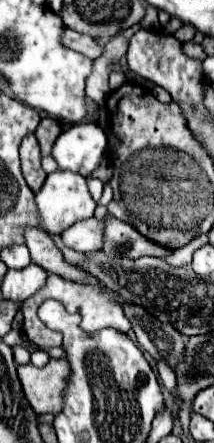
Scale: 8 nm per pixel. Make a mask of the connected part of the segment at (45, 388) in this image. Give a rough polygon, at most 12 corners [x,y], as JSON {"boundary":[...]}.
{"boundary":[[66,359],[42,369],[18,365],[22,391],[36,415],[60,411]]}

